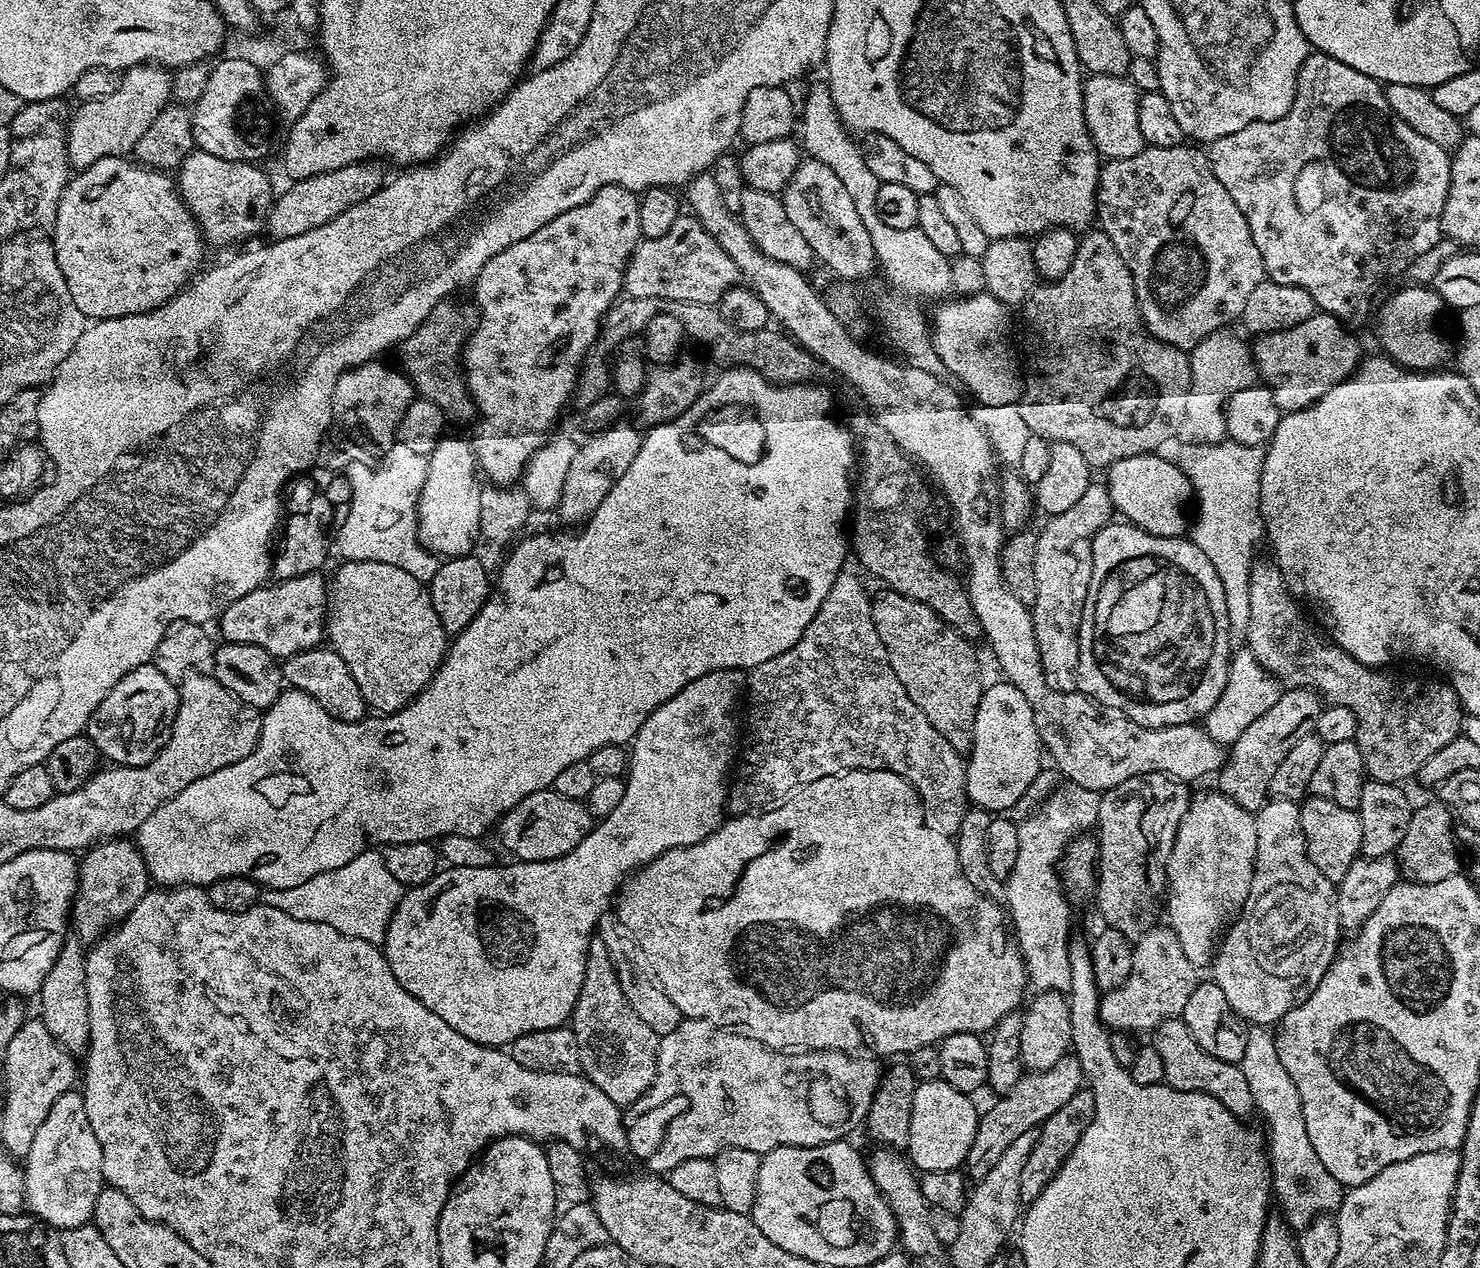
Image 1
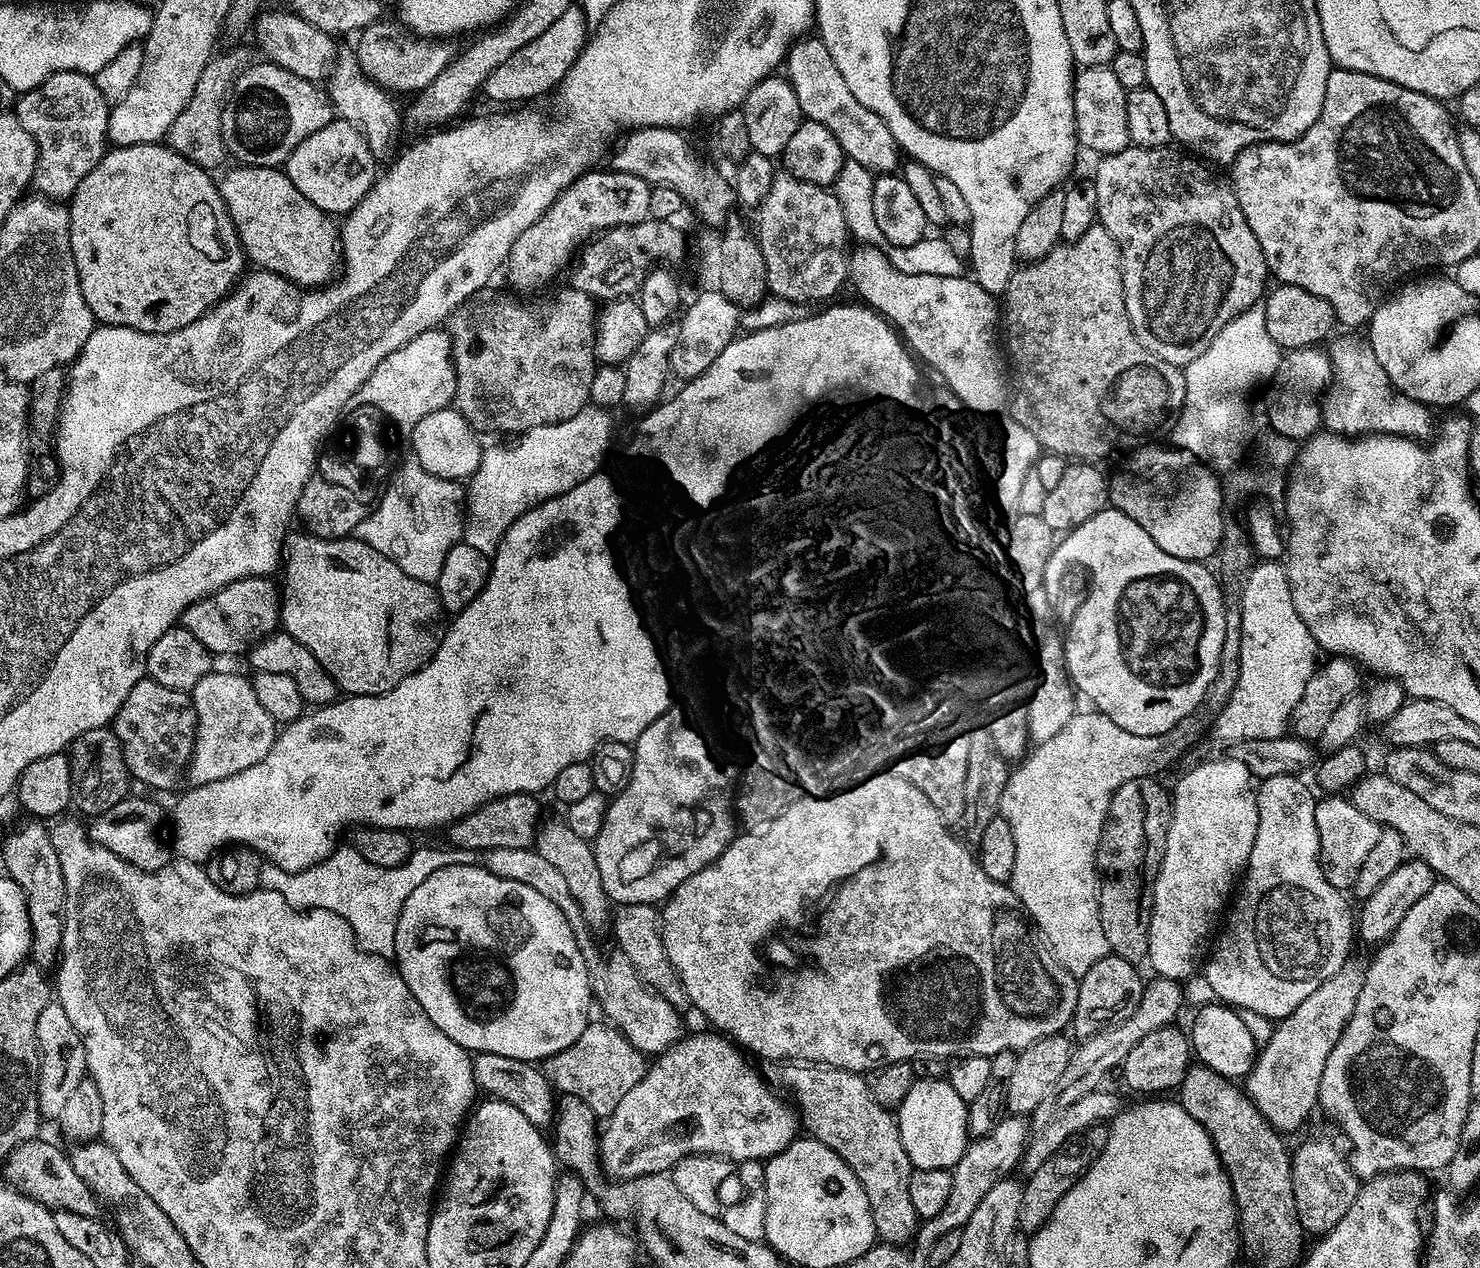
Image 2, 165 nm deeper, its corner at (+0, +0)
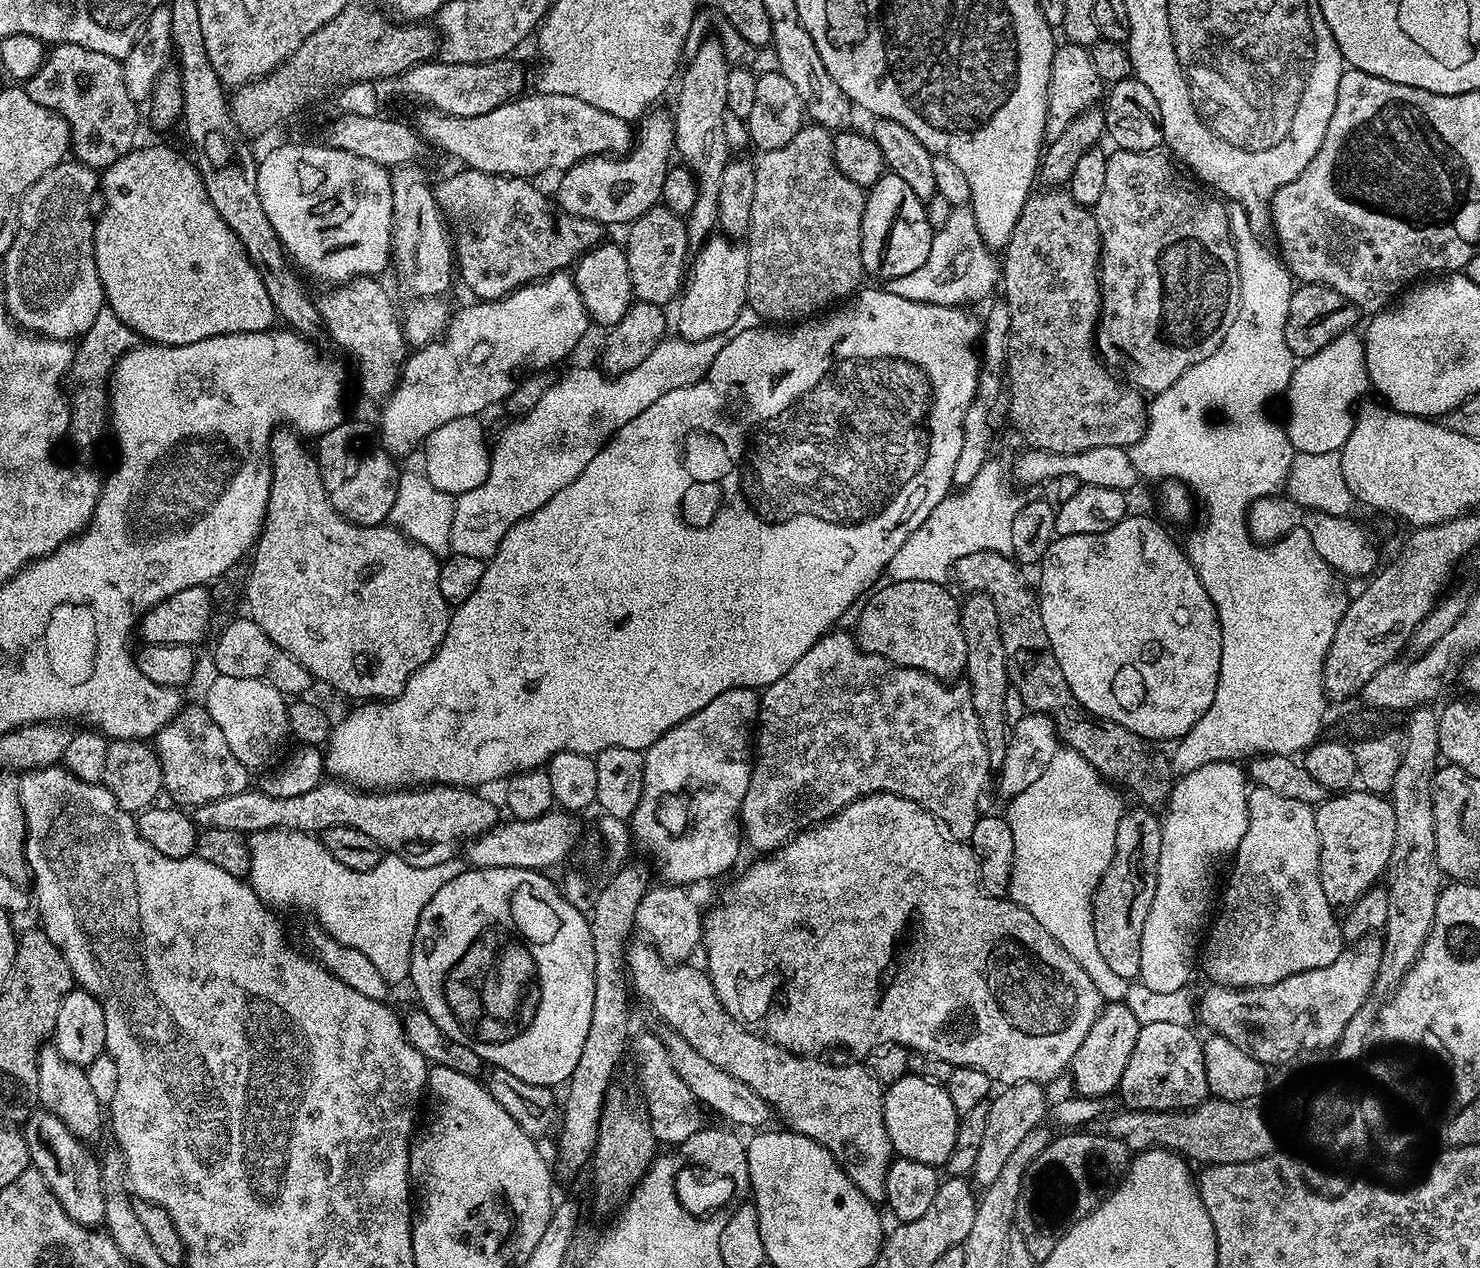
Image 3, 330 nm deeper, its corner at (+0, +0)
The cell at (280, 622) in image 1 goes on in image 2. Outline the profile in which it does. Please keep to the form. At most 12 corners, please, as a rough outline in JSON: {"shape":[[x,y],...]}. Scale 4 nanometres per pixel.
{"shape":[[267,576],[230,582],[179,623],[217,657],[277,631],[282,592]]}

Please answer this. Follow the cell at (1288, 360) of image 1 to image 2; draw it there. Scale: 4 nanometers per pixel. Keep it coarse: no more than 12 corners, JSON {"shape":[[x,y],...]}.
{"shape":[[1367,338],[1326,348],[1323,427],[1427,441],[1433,409],[1397,392]]}

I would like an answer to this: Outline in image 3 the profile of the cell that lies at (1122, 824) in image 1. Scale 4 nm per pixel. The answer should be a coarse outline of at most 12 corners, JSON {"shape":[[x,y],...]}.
{"shape":[[1148,806],[1118,822],[1092,899],[1104,961],[1135,981],[1158,878],[1162,823]]}

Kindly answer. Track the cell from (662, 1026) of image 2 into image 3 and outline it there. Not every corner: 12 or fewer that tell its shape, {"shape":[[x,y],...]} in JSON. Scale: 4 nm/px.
{"shape":[[671,1030],[662,1039],[678,1078],[737,1129],[773,1119],[754,1094]]}

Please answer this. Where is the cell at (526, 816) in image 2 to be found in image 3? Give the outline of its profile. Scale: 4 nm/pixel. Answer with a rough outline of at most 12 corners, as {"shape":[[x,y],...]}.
{"shape":[[328,778],[195,805],[201,829],[350,826],[410,866],[457,859],[495,806],[447,784],[365,790]]}

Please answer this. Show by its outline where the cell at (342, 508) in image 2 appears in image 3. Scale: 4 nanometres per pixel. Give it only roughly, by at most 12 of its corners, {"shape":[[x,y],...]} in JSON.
{"shape":[[360,424],[319,437],[320,477],[352,524],[383,525],[397,461]]}

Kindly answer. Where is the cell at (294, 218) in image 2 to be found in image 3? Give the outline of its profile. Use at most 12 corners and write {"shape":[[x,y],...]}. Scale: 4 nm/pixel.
{"shape":[[379,279],[314,303],[327,335],[383,401],[410,345]]}

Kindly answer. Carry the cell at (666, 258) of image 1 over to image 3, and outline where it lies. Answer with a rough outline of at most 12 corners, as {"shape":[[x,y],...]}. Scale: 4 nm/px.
{"shape":[[531,179],[437,183],[477,301],[571,269],[605,239]]}

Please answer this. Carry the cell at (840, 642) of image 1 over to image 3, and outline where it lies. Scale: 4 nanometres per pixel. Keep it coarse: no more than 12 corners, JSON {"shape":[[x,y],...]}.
{"shape":[[832,630],[771,685],[740,807],[771,854],[850,802],[971,841],[967,683]]}

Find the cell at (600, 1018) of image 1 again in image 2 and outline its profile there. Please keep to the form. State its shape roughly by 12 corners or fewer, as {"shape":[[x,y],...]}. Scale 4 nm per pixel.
{"shape":[[563,819],[537,827],[536,852],[562,874],[593,933],[610,924],[596,849]]}

